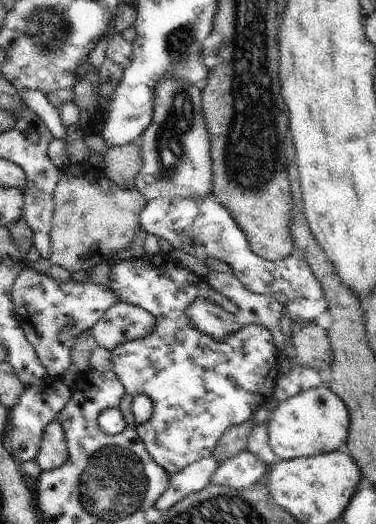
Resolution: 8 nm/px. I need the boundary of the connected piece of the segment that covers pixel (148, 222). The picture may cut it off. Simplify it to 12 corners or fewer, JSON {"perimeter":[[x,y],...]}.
{"perimeter":[[217,197],[148,202],[141,230],[225,262],[255,294],[285,294],[293,325],[329,310],[304,259],[252,253]]}

